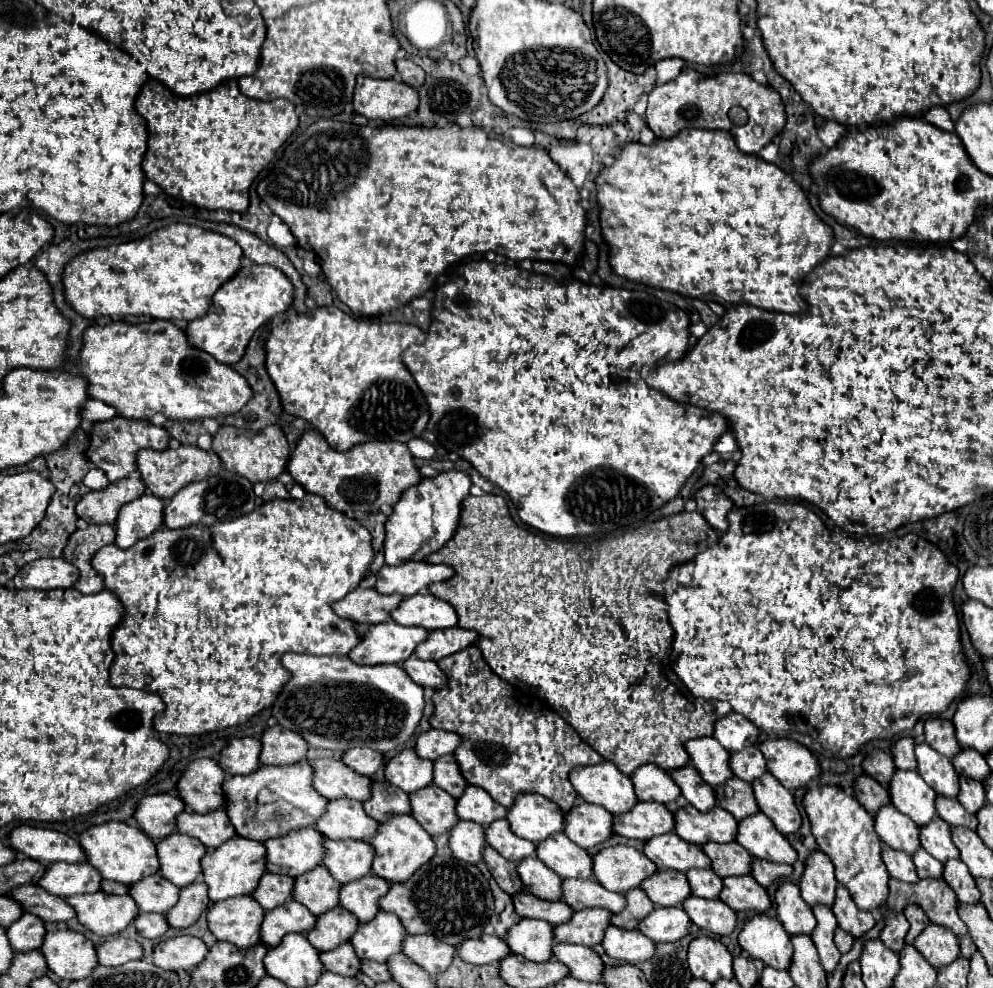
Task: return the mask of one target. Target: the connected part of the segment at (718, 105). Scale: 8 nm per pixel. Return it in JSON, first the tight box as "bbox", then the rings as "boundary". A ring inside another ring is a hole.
{"bbox":[646,68,786,154],"boundary":[[[684,68],[682,74],[668,82],[668,84],[660,84],[654,86],[652,92],[648,94],[648,110],[646,110],[646,122],[650,126],[650,130],[654,130],[654,134],[658,138],[672,138],[682,130],[690,130],[690,128],[706,128],[706,130],[728,130],[734,134],[736,144],[742,152],[746,154],[758,154],[766,144],[770,144],[778,134],[780,128],[784,128],[784,120],[786,120],[786,112],[784,112],[784,102],[780,100],[780,94],[774,88],[768,88],[764,84],[758,84],[750,74],[716,74],[716,76],[704,76],[694,68]],[[732,106],[742,106],[748,112],[748,122],[744,126],[736,126],[730,118],[728,112]]]}

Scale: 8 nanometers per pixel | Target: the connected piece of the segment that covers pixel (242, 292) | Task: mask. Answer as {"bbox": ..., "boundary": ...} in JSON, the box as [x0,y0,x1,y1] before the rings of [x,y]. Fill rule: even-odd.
{"bbox":[186,264,294,364],"boundary":[[[246,264],[232,280],[228,280],[220,292],[212,296],[212,306],[208,314],[200,320],[192,320],[186,328],[188,340],[192,346],[212,354],[224,364],[236,364],[252,338],[252,334],[272,320],[276,314],[286,312],[294,302],[294,288],[284,272],[278,272],[272,266]]]}

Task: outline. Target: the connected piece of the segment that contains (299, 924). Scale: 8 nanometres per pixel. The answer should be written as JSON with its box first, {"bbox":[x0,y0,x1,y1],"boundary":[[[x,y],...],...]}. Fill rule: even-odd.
{"bbox":[262,900,316,946],"boundary":[[[296,900],[284,902],[280,908],[266,912],[262,922],[262,942],[276,946],[288,932],[308,934],[316,926],[316,916],[304,908],[304,904],[296,904]]]}

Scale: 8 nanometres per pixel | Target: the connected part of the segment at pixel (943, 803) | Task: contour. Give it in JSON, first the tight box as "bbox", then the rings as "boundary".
{"bbox":[936,796,976,830],"boundary":[[[938,796],[936,798],[936,812],[950,826],[966,826],[970,830],[976,830],[976,816],[970,812],[964,812],[964,806],[956,798]]]}

